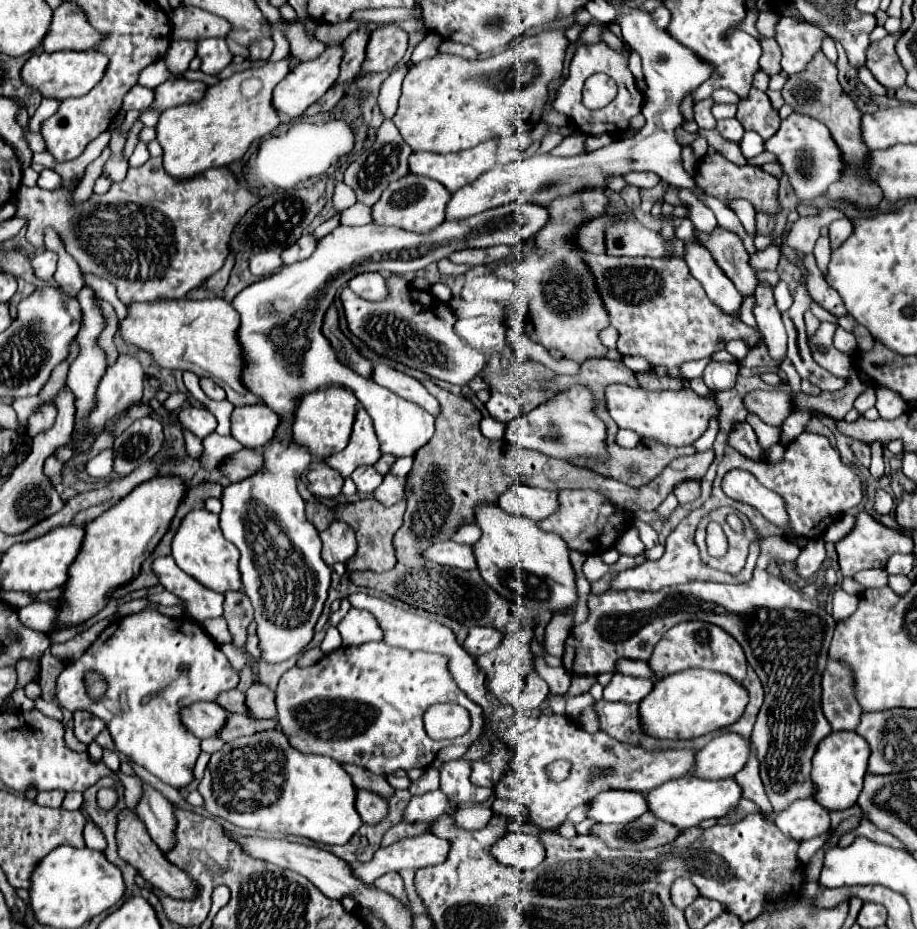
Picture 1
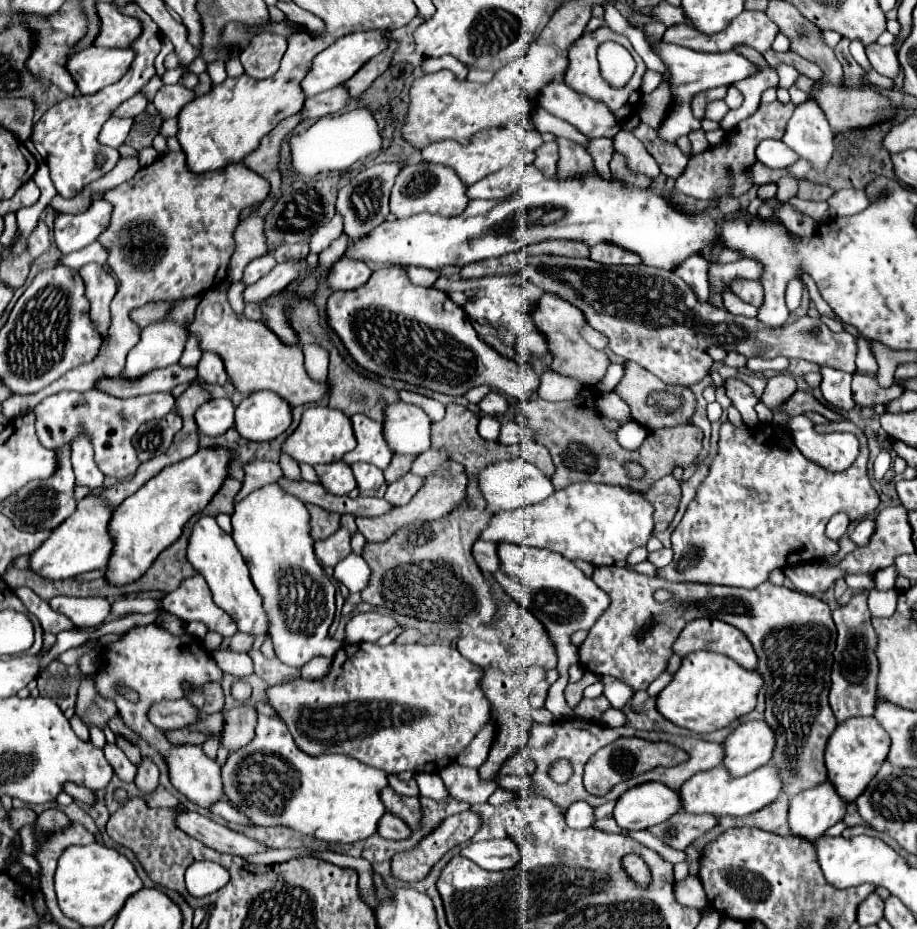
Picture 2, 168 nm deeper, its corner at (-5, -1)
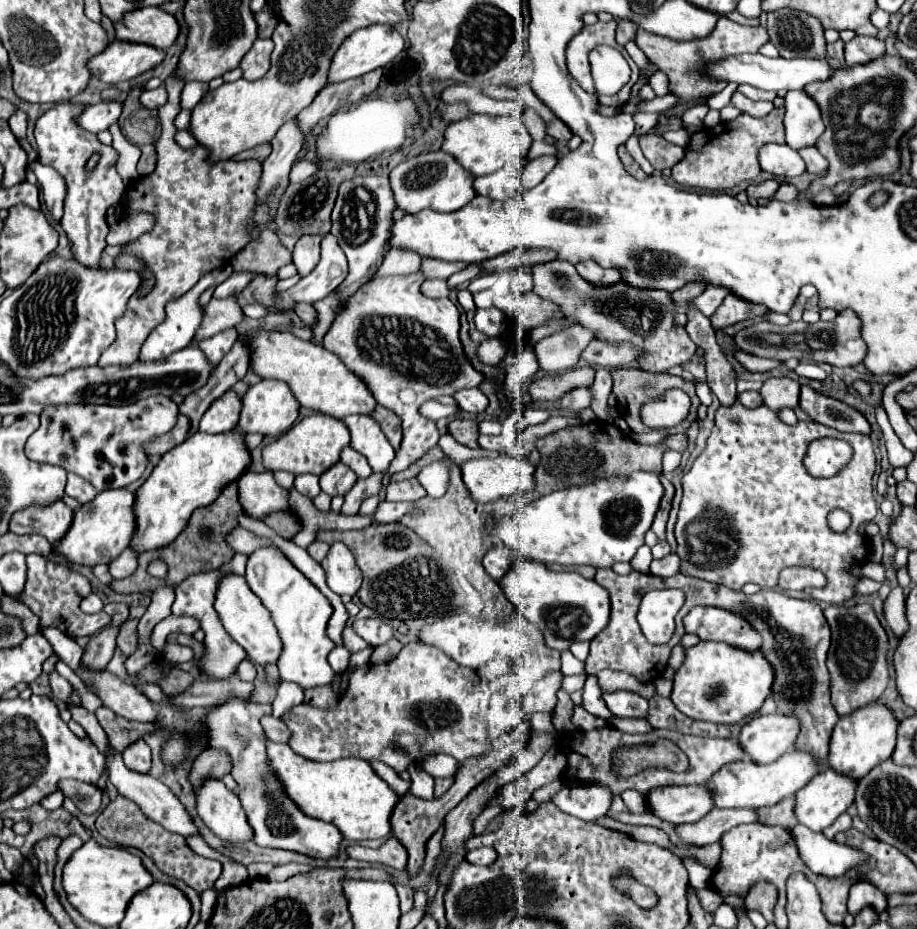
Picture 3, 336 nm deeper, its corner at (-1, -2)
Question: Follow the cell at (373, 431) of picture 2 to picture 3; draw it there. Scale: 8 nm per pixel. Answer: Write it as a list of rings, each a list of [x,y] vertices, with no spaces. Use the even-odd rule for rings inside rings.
[[[348,415],[344,423],[352,435],[350,447],[368,459],[374,473],[386,473],[394,459],[394,449],[378,423],[370,415]]]

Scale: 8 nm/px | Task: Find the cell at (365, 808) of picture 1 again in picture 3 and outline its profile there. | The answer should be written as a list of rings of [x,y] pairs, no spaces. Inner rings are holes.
[[[392,835],[386,839],[386,843],[380,849],[371,849],[361,845],[346,847],[346,853],[352,859],[360,861],[378,861],[382,865],[390,865],[394,869],[404,869],[408,861],[408,851],[406,847]]]

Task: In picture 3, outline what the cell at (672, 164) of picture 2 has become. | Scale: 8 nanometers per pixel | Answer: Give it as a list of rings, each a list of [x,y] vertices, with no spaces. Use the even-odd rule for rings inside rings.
[[[640,135],[640,147],[644,157],[652,163],[656,171],[662,171],[666,167],[674,167],[678,161],[682,161],[686,149],[668,143],[660,135]]]

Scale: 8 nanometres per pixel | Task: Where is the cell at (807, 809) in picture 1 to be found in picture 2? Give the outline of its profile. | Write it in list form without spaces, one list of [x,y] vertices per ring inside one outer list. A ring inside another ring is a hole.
[[[822,782],[816,788],[804,790],[790,798],[788,822],[796,836],[814,842],[830,826],[842,820],[846,814],[846,800],[842,800],[832,782]]]

